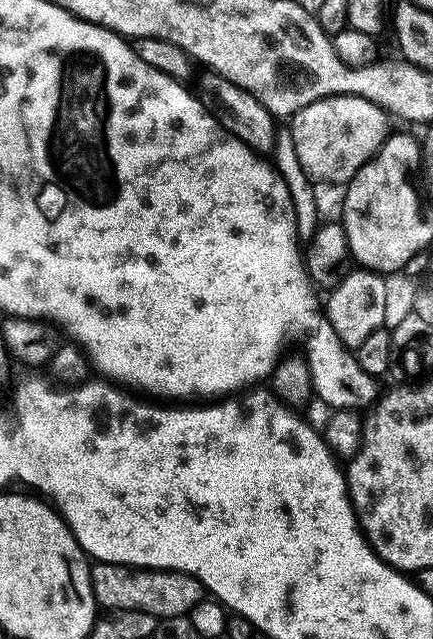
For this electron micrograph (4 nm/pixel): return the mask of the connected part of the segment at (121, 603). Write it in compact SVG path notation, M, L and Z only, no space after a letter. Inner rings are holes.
M94 562L89 568L89 576L98 608L113 611L142 611L151 613L157 621L180 615L188 616L192 608L199 605L207 595L205 588L195 576L182 571L159 571L127 567L123 563Z

